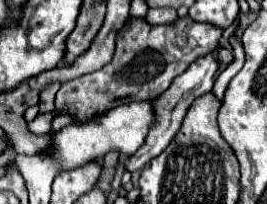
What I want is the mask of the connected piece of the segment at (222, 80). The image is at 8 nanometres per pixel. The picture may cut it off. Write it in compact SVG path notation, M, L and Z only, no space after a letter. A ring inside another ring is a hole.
M239 26L234 31L233 35L230 38L230 43L232 49L236 49L236 58L233 60L233 64L229 64L219 76L217 76L217 80L215 80L215 86L213 86L213 94L215 96L223 96L223 92L225 92L225 88L227 88L227 84L229 84L229 80L241 70L241 66L243 66L243 45L241 41L236 39L236 33L239 29Z

